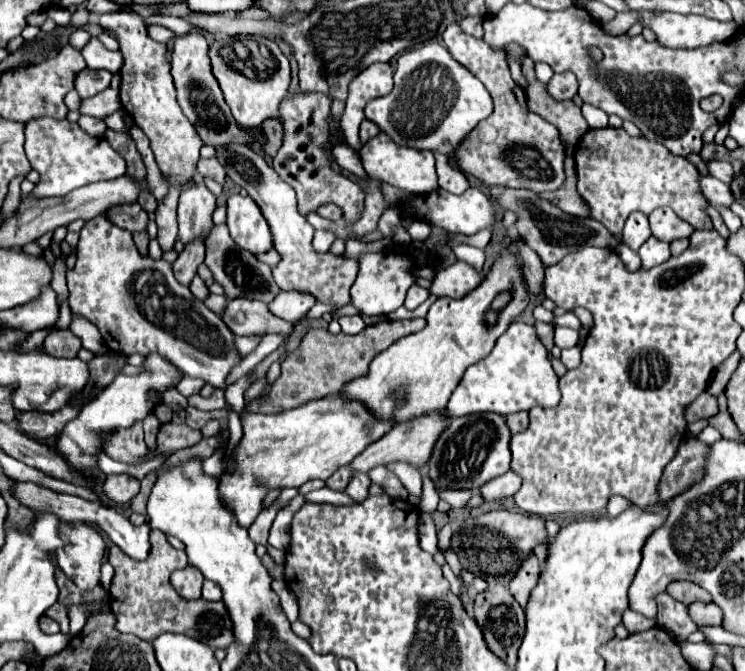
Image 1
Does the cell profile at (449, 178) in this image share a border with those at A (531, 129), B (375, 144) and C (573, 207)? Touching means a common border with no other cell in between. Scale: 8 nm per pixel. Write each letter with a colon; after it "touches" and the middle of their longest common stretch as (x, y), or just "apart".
A: touches (465, 173)
B: touches (436, 171)
C: apart

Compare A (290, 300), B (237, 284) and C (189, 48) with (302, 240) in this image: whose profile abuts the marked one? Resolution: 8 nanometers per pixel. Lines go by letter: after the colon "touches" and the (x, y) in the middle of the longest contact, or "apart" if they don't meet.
A: touches (302, 290)
B: touches (275, 280)
C: touches (233, 141)

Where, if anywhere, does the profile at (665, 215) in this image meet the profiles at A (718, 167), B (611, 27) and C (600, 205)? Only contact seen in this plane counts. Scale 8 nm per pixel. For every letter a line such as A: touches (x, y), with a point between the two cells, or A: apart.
A: apart
B: apart
C: touches (675, 214)

